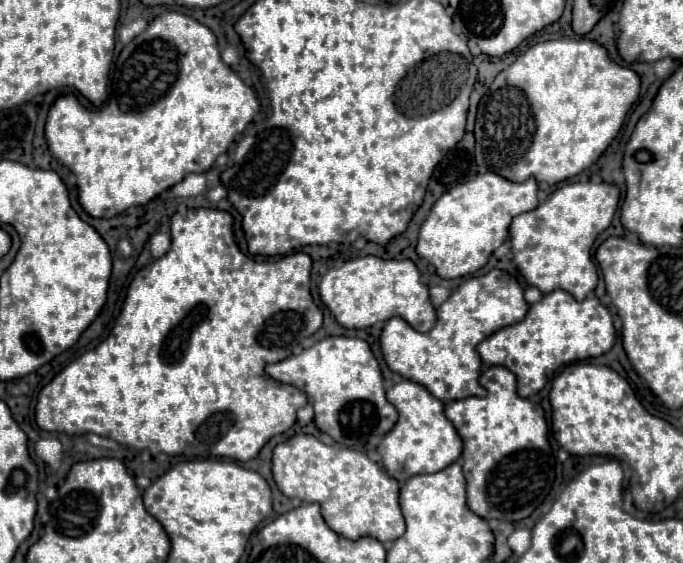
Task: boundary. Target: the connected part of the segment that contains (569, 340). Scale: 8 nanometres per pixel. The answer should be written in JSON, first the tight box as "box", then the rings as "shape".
{"box":[477,290,617,398],"shape":[[[553,290],[539,302],[531,304],[527,316],[521,322],[497,330],[485,338],[477,350],[483,358],[483,364],[509,368],[517,376],[519,396],[529,398],[537,394],[561,366],[605,354],[611,350],[615,338],[617,332],[611,310],[603,306],[599,298],[587,298],[579,302],[563,290]]]}

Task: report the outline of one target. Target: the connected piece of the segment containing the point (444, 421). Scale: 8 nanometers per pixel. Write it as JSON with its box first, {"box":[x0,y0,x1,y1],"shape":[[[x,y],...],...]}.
{"box":[377,380,463,480],"shape":[[[403,380],[387,390],[387,400],[397,408],[399,422],[381,440],[377,452],[383,458],[387,474],[395,476],[401,470],[401,480],[417,474],[431,474],[453,464],[463,450],[463,440],[459,438],[455,426],[445,416],[445,404],[427,392],[425,386]]]}

